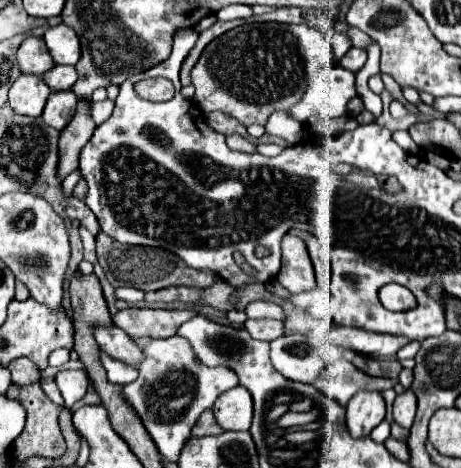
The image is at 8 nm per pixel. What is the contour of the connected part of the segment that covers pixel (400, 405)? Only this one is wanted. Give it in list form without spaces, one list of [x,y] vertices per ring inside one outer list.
[[[407,389],[405,393],[397,395],[395,403],[393,403],[393,421],[405,429],[409,429],[415,421],[415,407],[417,401],[415,401],[415,395]]]

